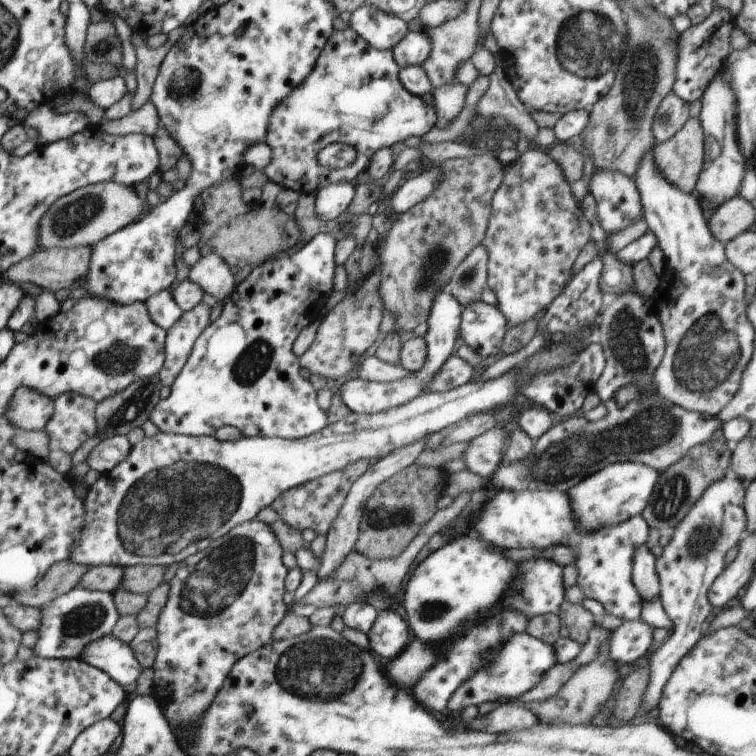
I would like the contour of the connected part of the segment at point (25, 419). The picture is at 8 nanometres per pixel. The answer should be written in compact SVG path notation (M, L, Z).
M24 387L14 391L14 398L8 414L3 414L3 416L26 432L44 429L54 412L53 400L38 394L32 388Z

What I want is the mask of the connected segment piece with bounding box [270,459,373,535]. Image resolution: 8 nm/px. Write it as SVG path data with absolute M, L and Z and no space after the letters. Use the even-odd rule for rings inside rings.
M366 459L358 460L348 464L342 470L334 470L330 474L324 474L320 478L304 482L304 484L280 494L270 504L270 507L280 516L280 520L283 520L288 526L299 531L314 530L317 535L326 535L330 526L332 526L332 522L336 520L336 516L338 516L338 512L340 512L352 485L357 478L360 478L369 469L372 463Z

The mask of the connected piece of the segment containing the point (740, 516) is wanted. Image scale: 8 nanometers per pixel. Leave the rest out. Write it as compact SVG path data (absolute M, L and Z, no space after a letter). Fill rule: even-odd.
M729 471L720 480L712 482L700 496L700 500L674 528L669 543L655 559L656 574L660 583L658 611L668 615L672 629L668 640L652 652L648 662L650 680L642 702L642 710L646 712L658 706L668 678L672 676L678 662L696 646L703 636L706 622L713 617L714 608L708 600L708 590L724 572L728 550L736 547L747 532L748 518L744 510L744 499L744 484L735 472Z

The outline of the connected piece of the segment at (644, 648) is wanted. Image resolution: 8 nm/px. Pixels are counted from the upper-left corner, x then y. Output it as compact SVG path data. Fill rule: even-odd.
M642 618L626 620L612 631L610 642L610 660L615 667L628 666L648 652L652 644L652 634L658 622L653 626Z

